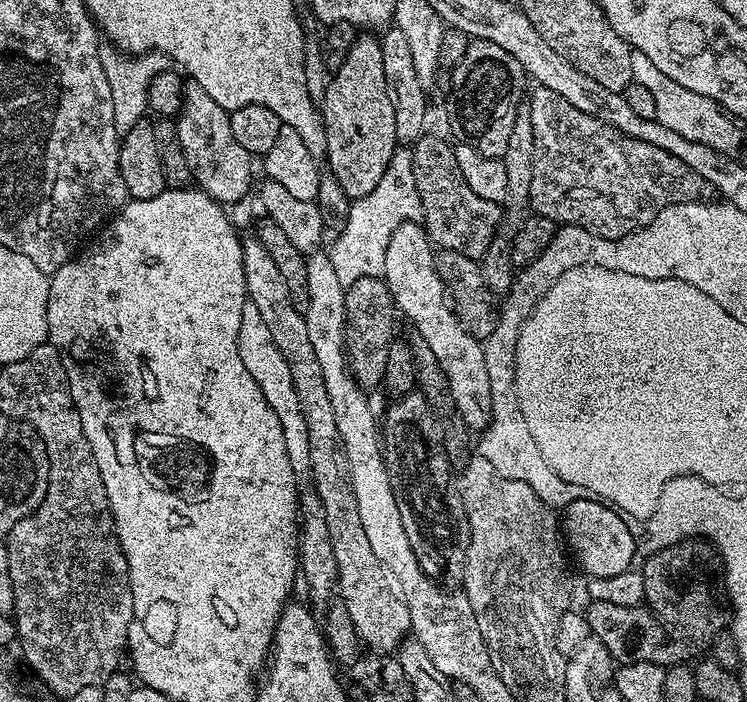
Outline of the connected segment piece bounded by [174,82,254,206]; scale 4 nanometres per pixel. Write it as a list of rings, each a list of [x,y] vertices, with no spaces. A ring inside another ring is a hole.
[[[188,82],[184,86],[184,101],[174,121],[195,187],[219,204],[231,206],[238,203],[252,188],[254,158],[235,140],[234,130],[230,130],[229,112],[218,106],[202,86]]]

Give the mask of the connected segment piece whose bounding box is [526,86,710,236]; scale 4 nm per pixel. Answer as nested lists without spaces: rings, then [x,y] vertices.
[[[539,86],[533,89],[526,100],[530,126],[534,126],[534,162],[528,204],[536,216],[548,212],[548,216],[560,216],[560,220],[588,224],[588,228],[596,228],[596,232],[604,232],[604,236],[628,236],[645,228],[666,206],[707,197],[704,195],[710,192],[710,185],[694,174],[686,162],[674,158],[674,154],[666,154],[666,150],[658,150],[658,146],[650,146],[650,142],[638,142],[638,138],[630,138],[622,134],[622,130],[606,126],[606,122],[598,118],[590,118],[590,114],[582,114],[582,110],[570,106],[570,102],[554,94],[554,90]]]

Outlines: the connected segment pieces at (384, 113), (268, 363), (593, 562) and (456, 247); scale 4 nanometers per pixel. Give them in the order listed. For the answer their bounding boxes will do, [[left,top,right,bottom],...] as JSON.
[[322,34,398,201],[238,302,312,474],[562,502,638,578],[411,134,502,256]]

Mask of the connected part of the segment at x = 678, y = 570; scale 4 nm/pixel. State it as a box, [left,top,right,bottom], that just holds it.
[586,538,730,666]

